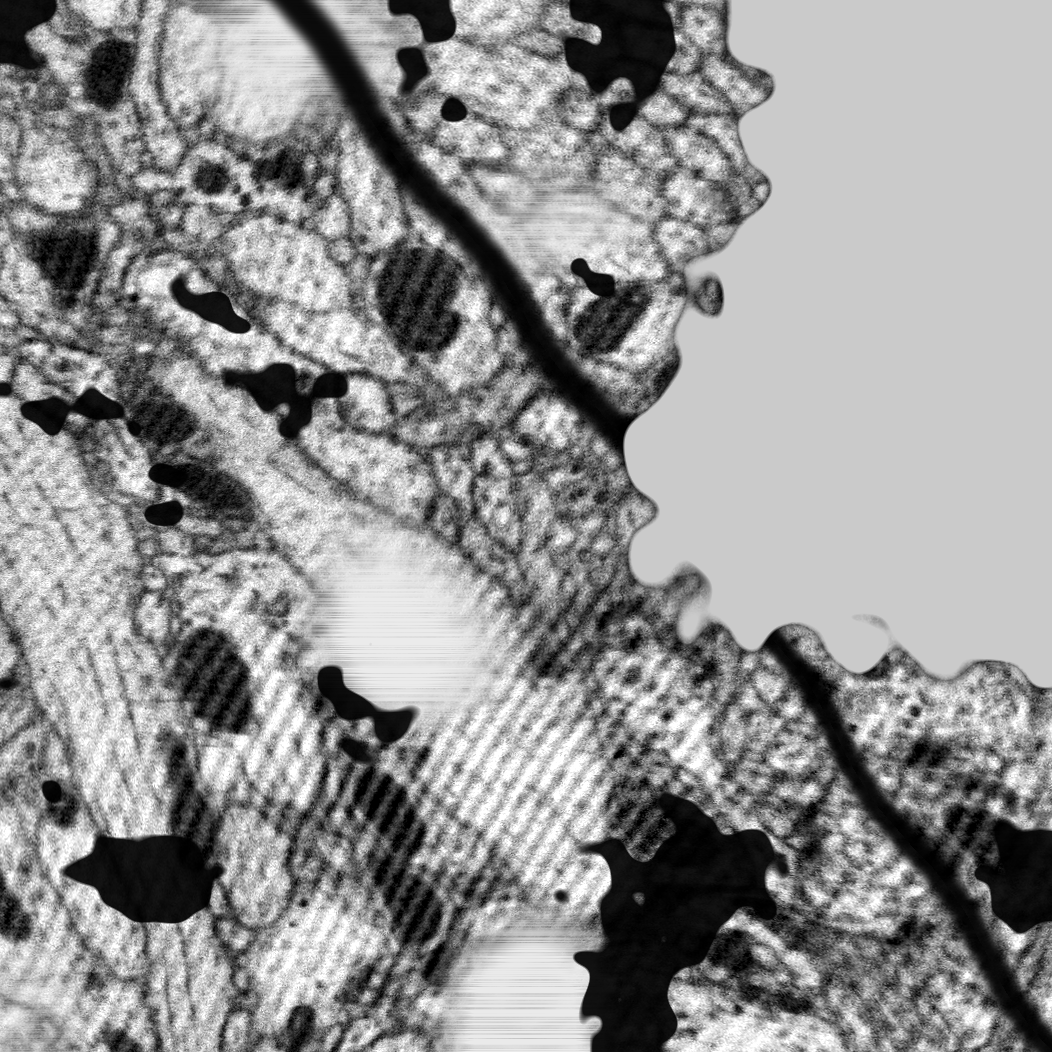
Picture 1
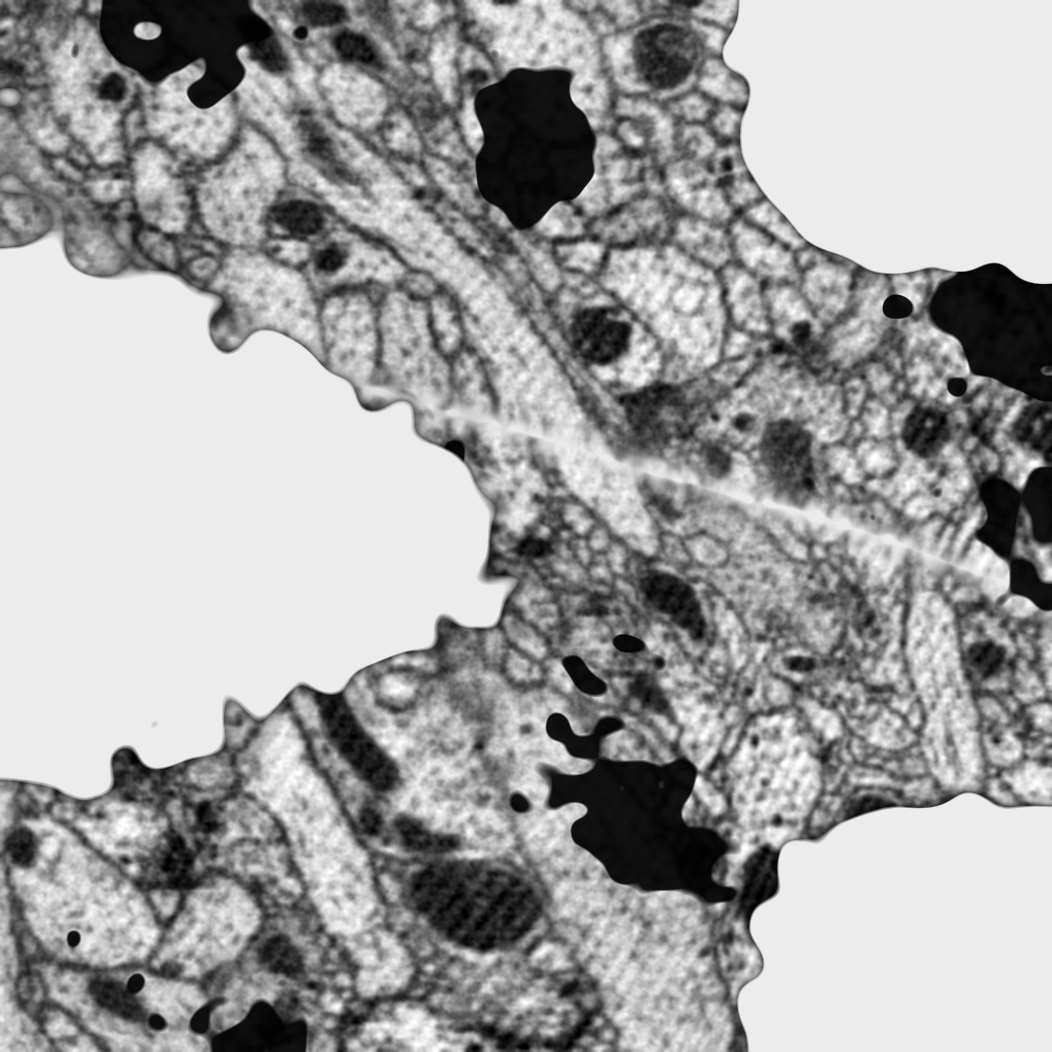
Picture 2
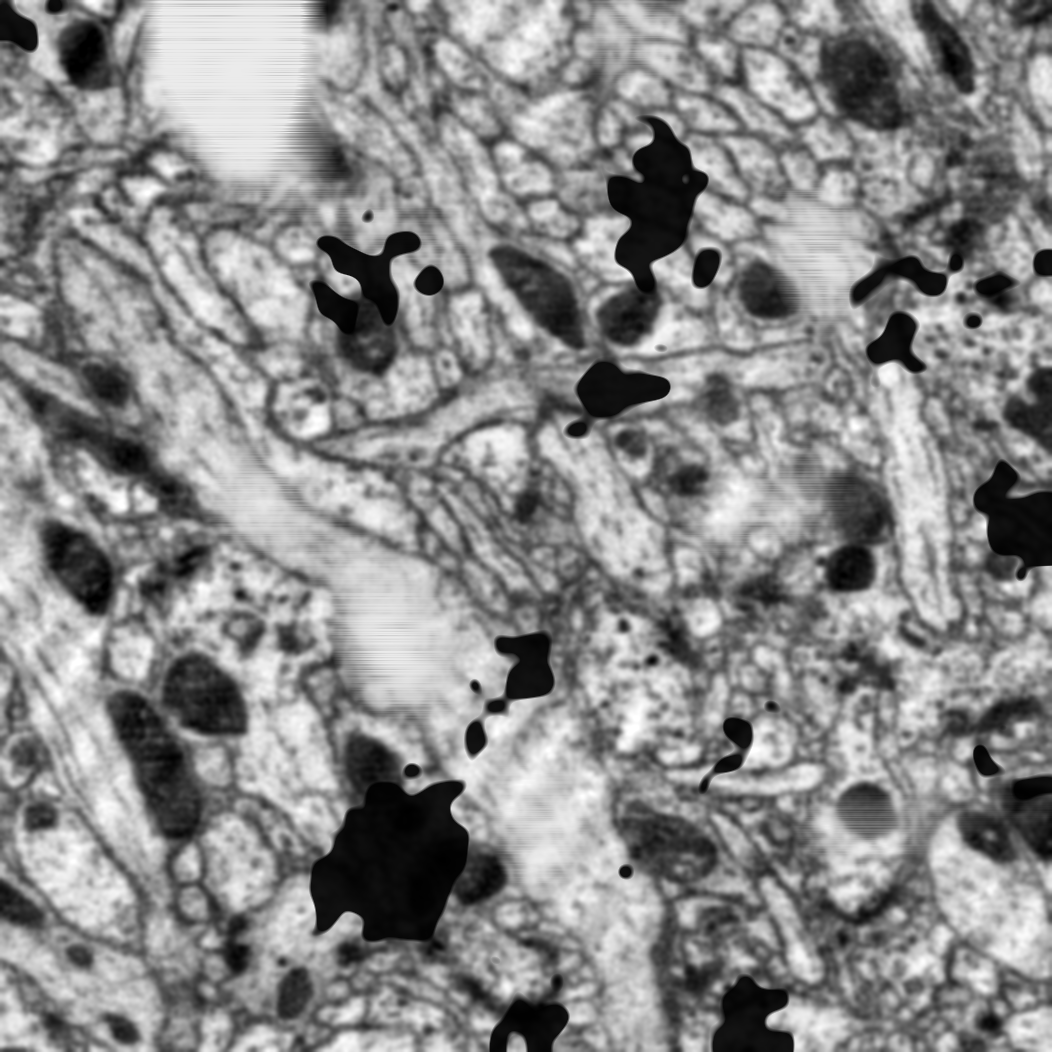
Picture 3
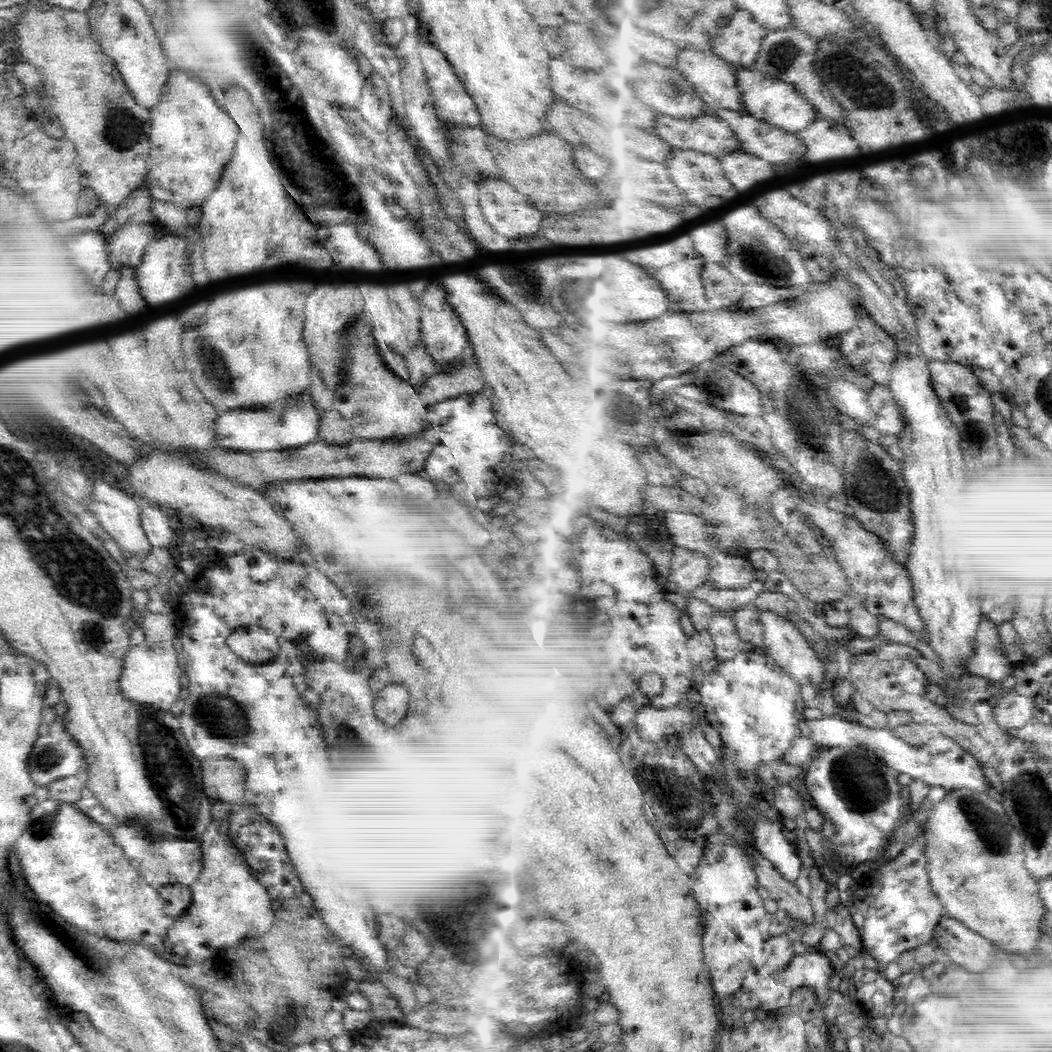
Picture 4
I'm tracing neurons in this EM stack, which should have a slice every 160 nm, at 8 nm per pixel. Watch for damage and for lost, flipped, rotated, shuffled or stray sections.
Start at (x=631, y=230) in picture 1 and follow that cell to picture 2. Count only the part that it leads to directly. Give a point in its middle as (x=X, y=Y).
(x=684, y=304)

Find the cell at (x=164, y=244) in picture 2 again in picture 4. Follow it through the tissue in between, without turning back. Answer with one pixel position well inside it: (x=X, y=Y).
(x=127, y=293)

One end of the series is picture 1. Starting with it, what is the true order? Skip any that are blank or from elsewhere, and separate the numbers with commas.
1, 3, 4, 2

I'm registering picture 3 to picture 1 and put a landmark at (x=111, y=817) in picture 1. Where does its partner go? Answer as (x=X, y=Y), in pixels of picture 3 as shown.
(x=92, y=812)

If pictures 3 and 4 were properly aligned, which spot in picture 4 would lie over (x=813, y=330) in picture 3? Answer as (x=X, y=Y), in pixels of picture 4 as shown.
(x=804, y=289)

